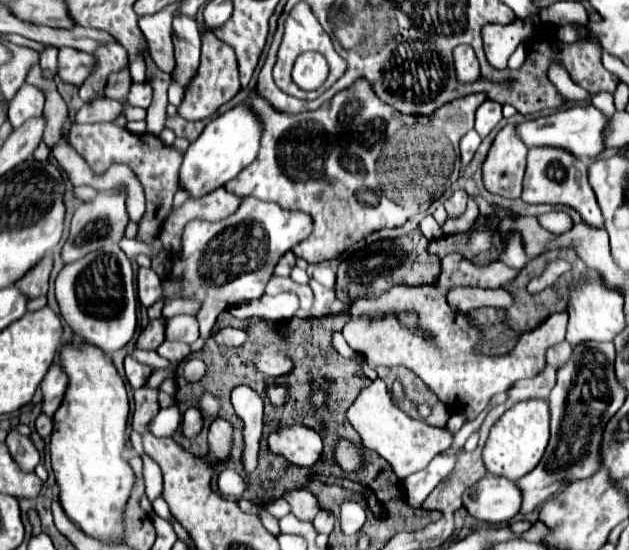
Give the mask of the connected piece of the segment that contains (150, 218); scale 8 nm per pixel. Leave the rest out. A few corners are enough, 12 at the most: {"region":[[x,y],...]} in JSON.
{"region":[[115,123],[71,125],[71,145],[103,173],[129,165],[145,187],[137,239],[157,237],[183,153]]}

